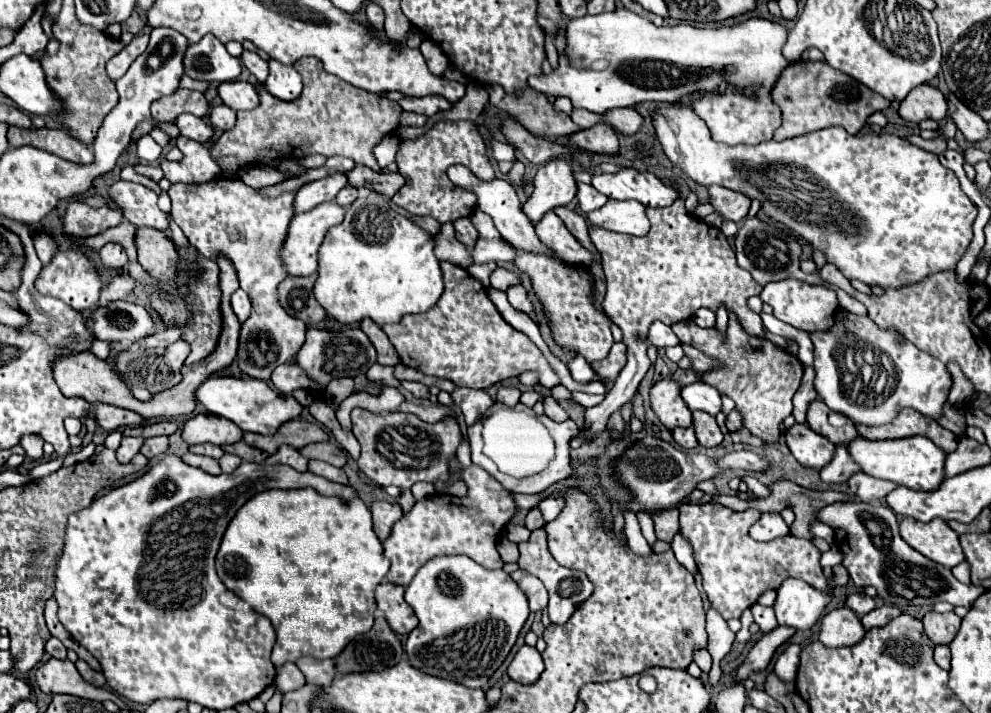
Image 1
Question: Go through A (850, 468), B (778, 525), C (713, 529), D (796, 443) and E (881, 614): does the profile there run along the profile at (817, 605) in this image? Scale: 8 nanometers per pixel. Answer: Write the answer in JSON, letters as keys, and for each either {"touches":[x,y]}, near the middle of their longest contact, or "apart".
{"A":"apart","B":"apart","C":{"touches":[805,582]},"D":"apart","E":"apart"}

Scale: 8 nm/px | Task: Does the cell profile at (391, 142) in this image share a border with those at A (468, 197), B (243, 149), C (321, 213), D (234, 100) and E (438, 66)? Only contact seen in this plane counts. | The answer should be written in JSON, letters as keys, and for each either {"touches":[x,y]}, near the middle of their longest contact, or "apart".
{"A":{"touches":[397,150]},"B":{"touches":[374,147]},"C":"apart","D":"apart","E":"apart"}

